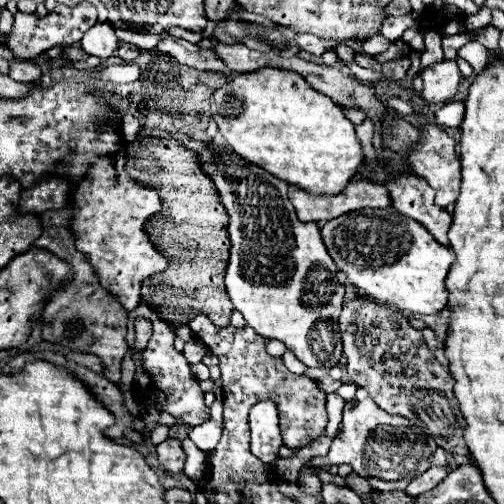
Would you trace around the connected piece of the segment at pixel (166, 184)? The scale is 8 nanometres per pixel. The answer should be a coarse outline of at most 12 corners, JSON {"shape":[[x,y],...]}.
{"shape":[[176,139],[126,143],[156,179],[144,227],[168,267],[142,301],[172,329],[230,325],[228,215]]}

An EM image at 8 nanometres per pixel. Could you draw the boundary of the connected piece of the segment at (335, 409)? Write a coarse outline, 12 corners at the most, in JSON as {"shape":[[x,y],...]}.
{"shape":[[338,393],[328,395],[328,427],[326,433],[334,437],[338,431],[342,397]]}

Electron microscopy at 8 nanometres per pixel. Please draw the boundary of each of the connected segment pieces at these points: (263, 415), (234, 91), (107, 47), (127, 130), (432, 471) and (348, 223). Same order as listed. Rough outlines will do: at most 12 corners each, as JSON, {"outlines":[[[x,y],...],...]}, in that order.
{"outlines":[[[278,407],[250,409],[250,451],[272,465],[284,445]],[[294,71],[234,73],[212,119],[238,155],[310,193],[364,159]],[[96,23],[82,37],[82,49],[100,59],[118,47],[112,23]],[[123,113],[121,130],[134,141],[142,130],[138,119]],[[430,467],[410,481],[406,493],[418,497],[434,489],[450,467]],[[352,211],[322,227],[346,279],[412,313],[448,303],[454,253],[414,219]]]}

